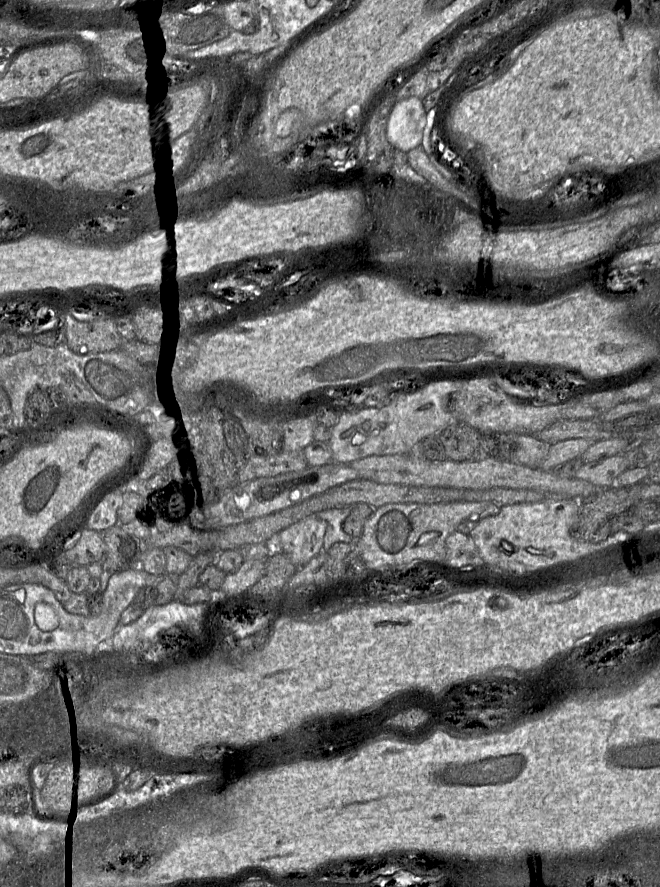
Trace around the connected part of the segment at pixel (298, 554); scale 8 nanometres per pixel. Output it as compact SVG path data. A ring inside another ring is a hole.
M306 516L279 532L280 551L299 568L321 552L326 529L325 520Z

